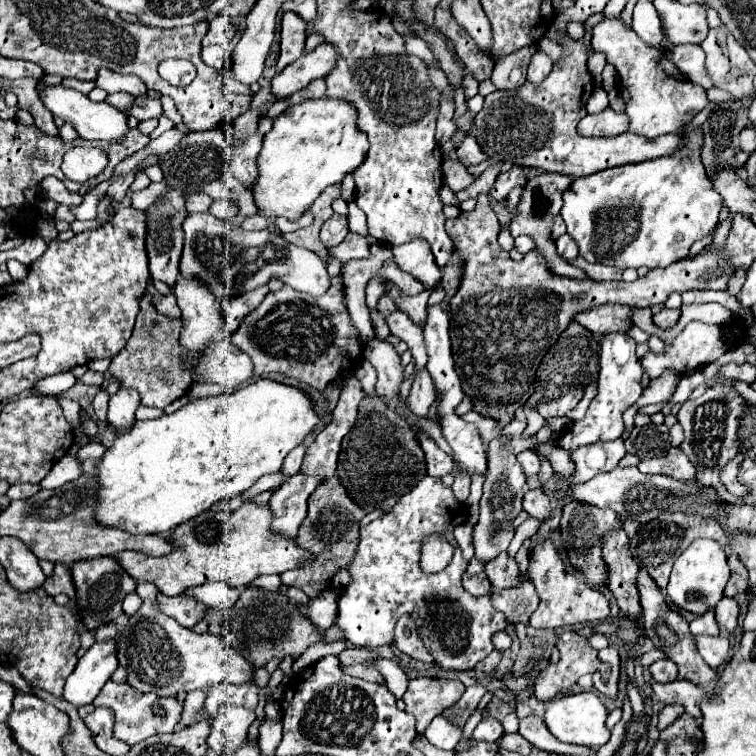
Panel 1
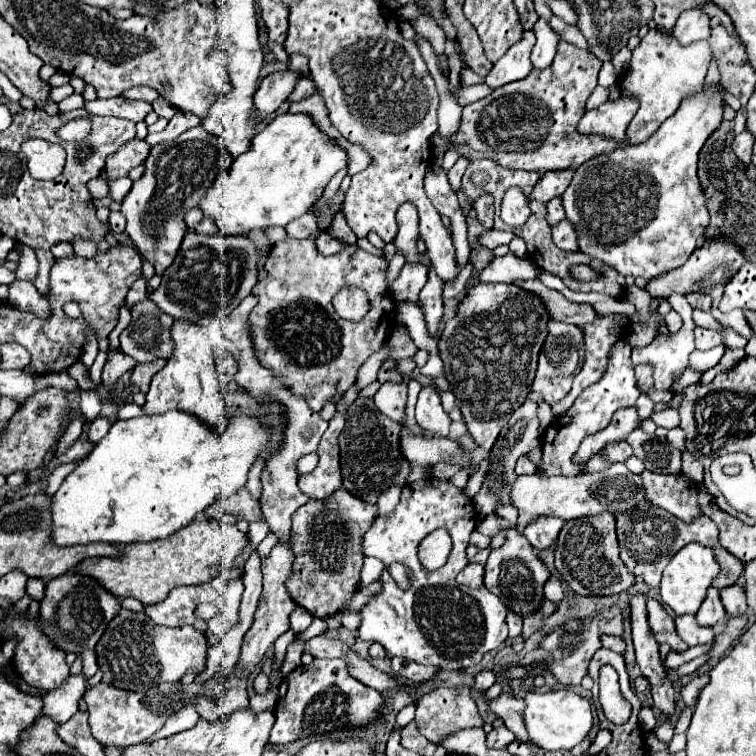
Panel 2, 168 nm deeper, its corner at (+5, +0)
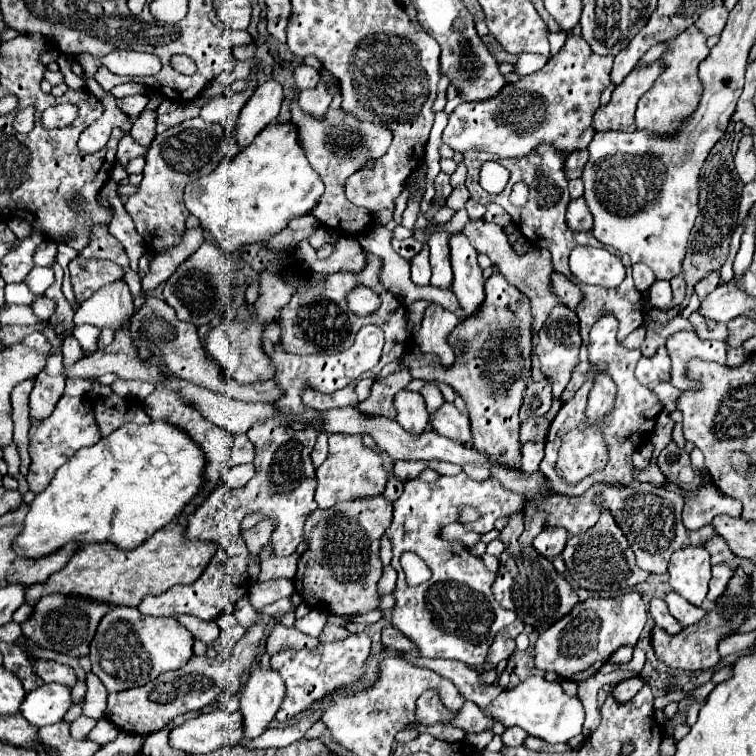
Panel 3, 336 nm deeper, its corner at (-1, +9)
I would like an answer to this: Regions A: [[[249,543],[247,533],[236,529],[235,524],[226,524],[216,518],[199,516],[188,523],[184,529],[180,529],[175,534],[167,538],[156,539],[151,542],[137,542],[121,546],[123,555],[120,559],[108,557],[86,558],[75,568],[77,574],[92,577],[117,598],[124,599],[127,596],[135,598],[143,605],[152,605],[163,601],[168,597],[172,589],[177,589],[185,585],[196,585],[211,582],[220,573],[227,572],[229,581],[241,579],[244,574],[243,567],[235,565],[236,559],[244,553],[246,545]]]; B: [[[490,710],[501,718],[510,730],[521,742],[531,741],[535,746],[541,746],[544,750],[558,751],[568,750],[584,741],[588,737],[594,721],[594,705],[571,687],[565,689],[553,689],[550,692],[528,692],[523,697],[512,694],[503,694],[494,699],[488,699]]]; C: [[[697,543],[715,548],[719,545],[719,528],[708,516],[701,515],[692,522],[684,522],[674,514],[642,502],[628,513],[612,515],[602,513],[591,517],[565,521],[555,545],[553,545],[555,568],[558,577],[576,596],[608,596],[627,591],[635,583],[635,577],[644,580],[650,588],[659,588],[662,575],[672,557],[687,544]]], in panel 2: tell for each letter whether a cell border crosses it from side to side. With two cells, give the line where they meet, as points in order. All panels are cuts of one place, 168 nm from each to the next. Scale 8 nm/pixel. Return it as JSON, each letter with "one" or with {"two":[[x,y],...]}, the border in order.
{"A":"one","B":{"two":[[523,697],[523,720],[530,740]]},"C":{"two":[[615,515],[619,558],[635,576]]}}

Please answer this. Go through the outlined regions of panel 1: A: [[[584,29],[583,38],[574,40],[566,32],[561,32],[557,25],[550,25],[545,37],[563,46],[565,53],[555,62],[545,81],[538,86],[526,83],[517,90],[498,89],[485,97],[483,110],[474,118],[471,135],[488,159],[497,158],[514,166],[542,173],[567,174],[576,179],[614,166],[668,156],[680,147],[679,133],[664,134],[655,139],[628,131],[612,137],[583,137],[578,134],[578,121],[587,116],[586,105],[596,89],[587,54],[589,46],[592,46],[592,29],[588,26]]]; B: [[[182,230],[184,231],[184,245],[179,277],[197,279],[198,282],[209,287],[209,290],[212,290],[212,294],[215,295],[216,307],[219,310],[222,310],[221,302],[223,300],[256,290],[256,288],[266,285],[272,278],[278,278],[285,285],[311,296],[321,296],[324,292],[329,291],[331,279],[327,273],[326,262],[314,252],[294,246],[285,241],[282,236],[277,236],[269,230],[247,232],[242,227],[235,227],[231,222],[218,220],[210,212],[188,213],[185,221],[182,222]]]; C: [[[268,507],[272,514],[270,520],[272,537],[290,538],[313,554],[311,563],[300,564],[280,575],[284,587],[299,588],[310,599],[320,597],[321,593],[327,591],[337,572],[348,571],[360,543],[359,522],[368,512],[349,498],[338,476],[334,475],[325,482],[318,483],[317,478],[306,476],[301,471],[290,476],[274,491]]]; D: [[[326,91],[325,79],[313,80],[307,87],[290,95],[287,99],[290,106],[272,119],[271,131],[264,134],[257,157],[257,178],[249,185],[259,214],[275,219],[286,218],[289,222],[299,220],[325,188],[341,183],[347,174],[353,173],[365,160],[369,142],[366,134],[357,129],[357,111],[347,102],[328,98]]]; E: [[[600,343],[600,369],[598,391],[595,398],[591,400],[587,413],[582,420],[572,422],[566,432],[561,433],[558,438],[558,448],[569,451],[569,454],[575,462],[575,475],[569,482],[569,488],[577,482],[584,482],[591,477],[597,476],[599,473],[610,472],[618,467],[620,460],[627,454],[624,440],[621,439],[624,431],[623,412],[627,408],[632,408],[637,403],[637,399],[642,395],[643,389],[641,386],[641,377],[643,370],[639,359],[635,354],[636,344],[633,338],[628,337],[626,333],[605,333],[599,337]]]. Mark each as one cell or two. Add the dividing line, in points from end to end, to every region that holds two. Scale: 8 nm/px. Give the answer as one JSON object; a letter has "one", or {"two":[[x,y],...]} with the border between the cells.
{"A":"one","B":"one","C":{"two":[[319,483],[308,496],[307,512],[298,527],[296,540]]},"D":{"two":[[325,95],[316,99],[305,99],[290,105]]},"E":{"two":[[620,437],[612,440],[591,442],[569,451]]}}

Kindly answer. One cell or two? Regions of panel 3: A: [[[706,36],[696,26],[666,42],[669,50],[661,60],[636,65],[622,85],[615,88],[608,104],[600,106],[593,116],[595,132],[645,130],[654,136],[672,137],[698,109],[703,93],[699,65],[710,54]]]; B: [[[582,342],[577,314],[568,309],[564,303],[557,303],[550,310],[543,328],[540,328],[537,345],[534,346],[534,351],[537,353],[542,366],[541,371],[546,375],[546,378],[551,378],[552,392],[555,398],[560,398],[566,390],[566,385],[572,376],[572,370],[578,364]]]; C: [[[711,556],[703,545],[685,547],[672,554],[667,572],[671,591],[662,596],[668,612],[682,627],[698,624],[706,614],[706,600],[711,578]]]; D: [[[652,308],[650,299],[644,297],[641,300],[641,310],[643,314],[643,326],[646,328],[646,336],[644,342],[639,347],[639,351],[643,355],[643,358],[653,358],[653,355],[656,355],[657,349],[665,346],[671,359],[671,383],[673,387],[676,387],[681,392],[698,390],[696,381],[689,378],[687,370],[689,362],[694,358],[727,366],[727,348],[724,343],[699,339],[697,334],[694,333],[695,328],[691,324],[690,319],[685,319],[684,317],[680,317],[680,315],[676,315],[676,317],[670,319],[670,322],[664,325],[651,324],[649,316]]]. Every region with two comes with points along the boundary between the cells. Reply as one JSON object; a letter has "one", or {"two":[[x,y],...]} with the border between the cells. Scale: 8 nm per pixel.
{"A":{"two":[[661,60],[664,62],[664,68],[636,103],[634,123],[637,129]]},"B":"one","C":{"two":[[672,590],[679,593],[692,604],[704,607]]},"D":{"two":[[693,330],[677,330],[666,339],[665,345]]}}

